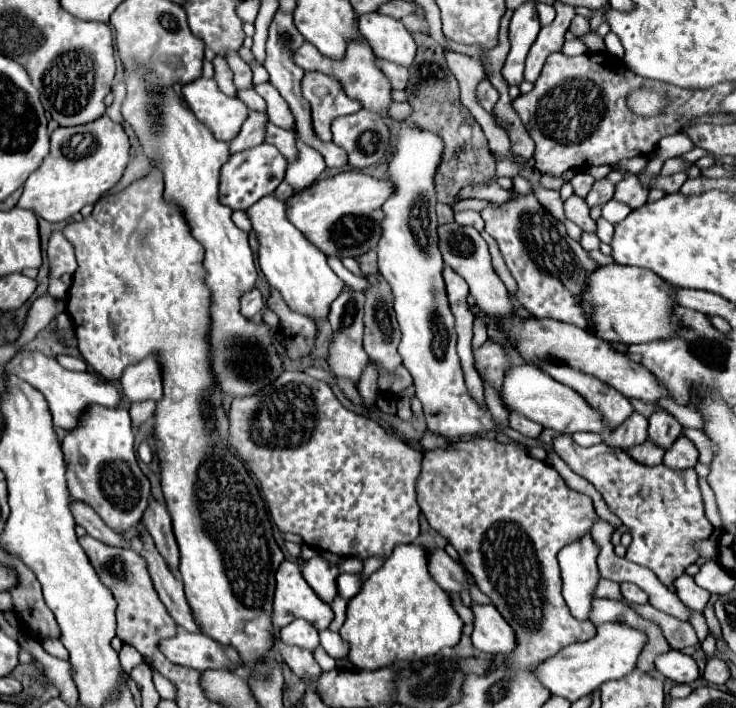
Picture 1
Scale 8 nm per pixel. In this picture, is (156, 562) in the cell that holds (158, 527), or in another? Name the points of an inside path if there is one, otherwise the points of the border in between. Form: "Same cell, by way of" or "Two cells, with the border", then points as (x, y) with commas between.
Two cells, with the border (140, 522), (144, 524), (145, 529), (148, 530), (149, 535), (153, 538), (157, 551), (165, 558), (169, 567), (178, 574)

